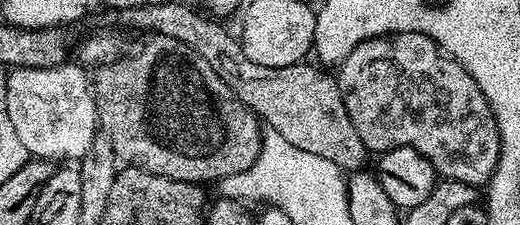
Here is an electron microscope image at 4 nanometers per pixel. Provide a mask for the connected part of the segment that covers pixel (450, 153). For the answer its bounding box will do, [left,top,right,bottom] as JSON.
[335,33,500,187]

